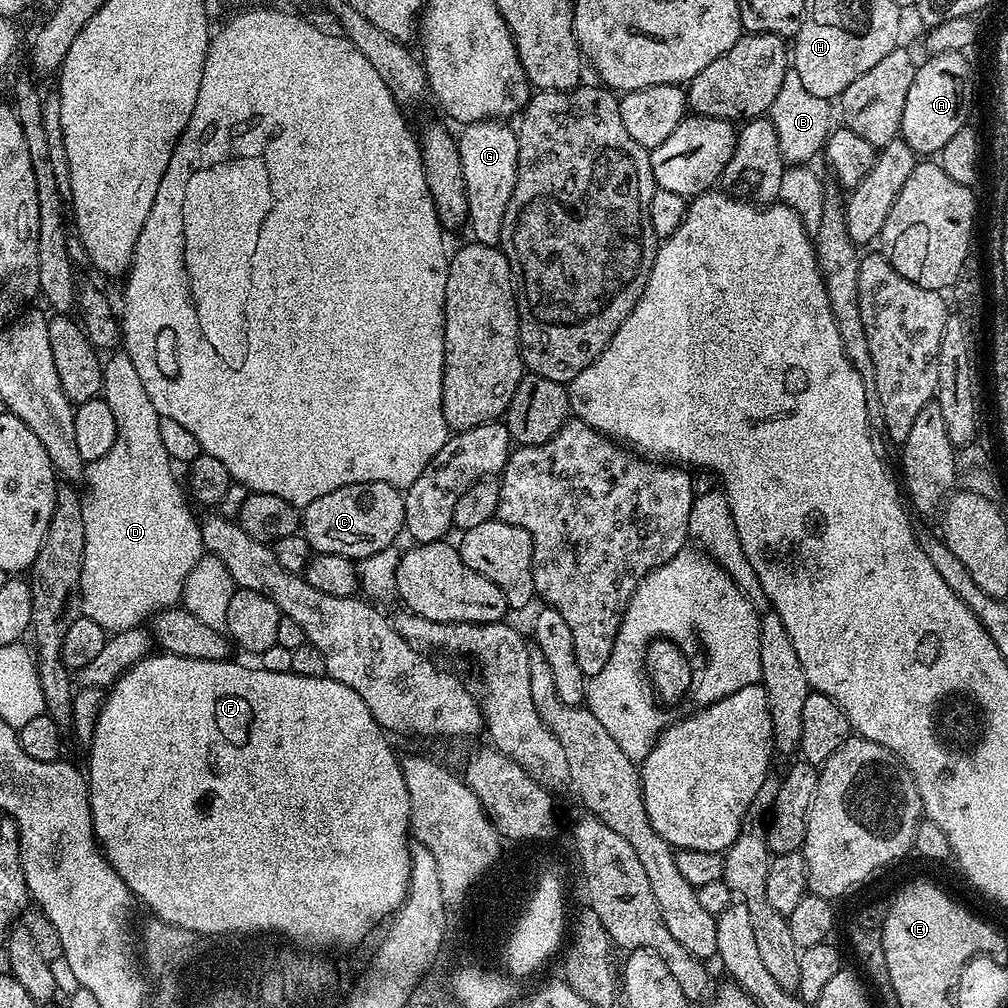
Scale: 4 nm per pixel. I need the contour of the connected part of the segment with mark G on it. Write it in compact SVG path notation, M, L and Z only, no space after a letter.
M480 120L465 125L457 137L462 158L462 178L466 182L468 224L472 228L471 239L477 244L497 246L502 234L502 222L506 206L510 206L510 194L514 194L514 182L518 182L518 150L516 132L500 120Z

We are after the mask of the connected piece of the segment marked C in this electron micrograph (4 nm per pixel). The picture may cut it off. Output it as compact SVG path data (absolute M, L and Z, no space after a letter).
M362 482L330 490L322 498L314 498L302 509L302 535L308 540L313 553L342 554L354 561L378 554L397 543L396 535L404 532L404 492L386 482Z

